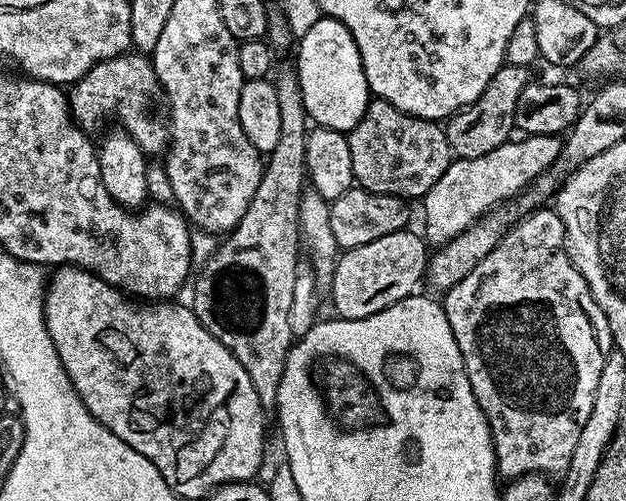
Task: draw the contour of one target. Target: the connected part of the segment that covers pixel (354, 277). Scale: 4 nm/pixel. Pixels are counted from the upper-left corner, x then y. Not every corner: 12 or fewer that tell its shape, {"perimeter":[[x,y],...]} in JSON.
{"perimeter":[[413,228],[344,251],[333,273],[338,318],[408,298],[427,274]]}

